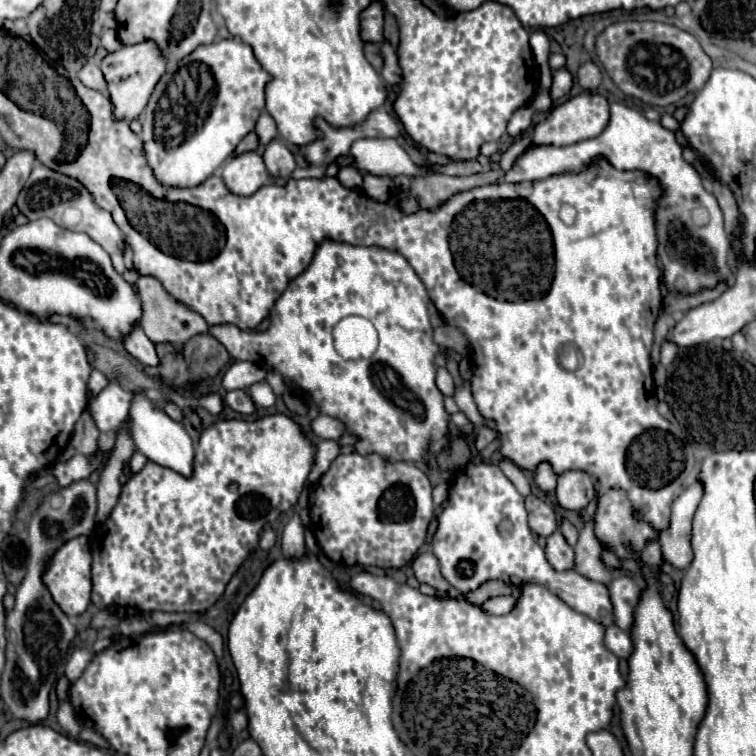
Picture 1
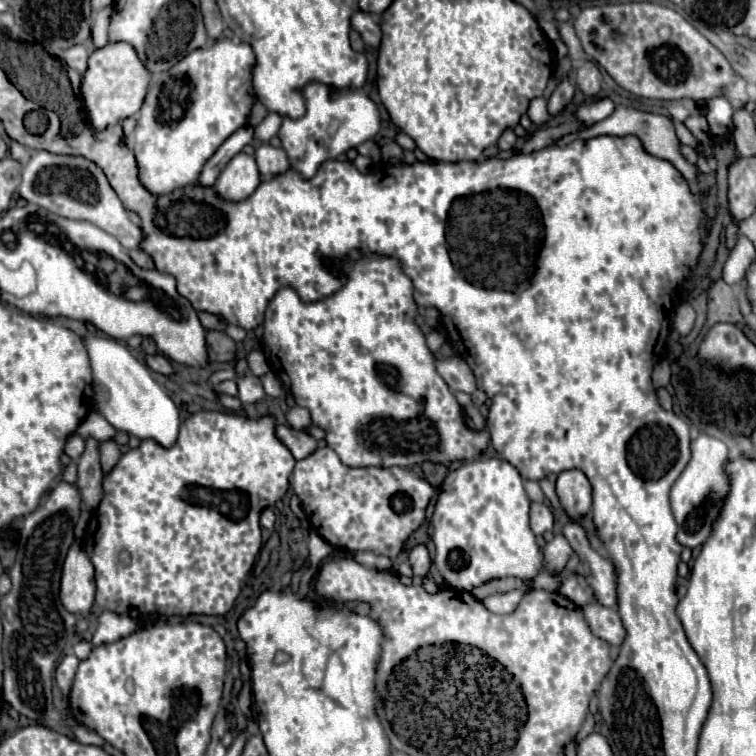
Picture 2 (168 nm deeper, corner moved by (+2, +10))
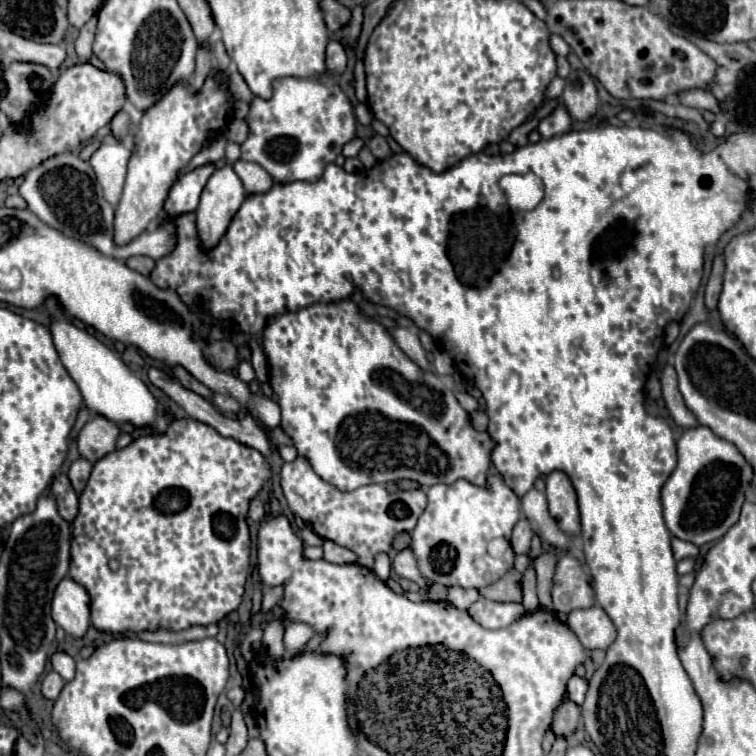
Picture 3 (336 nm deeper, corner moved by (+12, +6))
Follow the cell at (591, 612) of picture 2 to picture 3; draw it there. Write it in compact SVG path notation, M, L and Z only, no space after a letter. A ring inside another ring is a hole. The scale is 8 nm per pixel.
M600 605L570 611L568 627L576 633L580 643L590 651L608 649L616 639L616 629Z

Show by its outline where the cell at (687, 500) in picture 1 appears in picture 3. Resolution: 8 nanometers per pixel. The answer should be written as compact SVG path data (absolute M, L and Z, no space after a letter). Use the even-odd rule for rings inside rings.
M702 425L688 429L678 439L678 465L662 487L662 507L664 507L666 527L674 537L682 541L690 541L698 547L720 539L738 521L740 507L746 499L746 487L752 481L752 477L754 477L752 467L746 463L746 459L730 441L724 441L722 437L714 435L708 427Z

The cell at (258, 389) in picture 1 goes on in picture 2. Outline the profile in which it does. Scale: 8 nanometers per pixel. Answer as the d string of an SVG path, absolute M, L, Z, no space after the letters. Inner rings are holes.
M246 375L238 379L238 399L242 403L256 403L262 397L264 397L264 389L256 375Z

